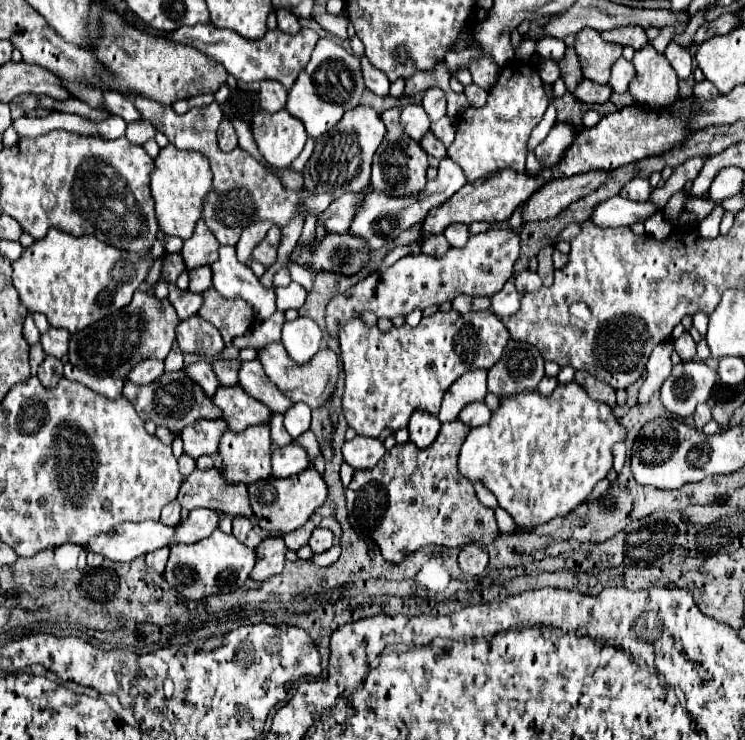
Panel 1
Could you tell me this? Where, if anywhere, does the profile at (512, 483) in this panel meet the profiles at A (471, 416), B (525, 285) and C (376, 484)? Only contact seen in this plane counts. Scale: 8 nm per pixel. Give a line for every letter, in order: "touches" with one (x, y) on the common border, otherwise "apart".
A: touches (483, 424)
B: apart
C: touches (457, 462)

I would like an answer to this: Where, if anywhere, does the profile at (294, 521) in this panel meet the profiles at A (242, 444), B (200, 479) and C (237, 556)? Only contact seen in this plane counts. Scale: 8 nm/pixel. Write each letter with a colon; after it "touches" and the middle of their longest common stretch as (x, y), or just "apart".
A: touches (259, 480)
B: touches (250, 502)
C: apart

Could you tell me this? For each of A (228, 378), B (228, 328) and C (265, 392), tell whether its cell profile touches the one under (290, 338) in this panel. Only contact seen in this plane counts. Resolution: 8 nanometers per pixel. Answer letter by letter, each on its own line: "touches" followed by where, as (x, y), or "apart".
A: apart
B: apart
C: apart

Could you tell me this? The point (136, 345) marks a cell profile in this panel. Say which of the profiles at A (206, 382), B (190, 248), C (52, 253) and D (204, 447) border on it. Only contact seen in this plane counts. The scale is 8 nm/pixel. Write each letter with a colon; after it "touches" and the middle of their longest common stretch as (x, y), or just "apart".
A: apart
B: apart
C: touches (108, 315)
D: apart

